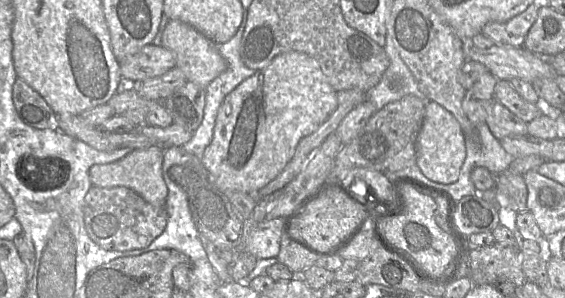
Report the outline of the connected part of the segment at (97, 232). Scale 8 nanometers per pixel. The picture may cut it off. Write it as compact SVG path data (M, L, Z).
M92 185L84 199L83 213L91 240L109 251L129 251L149 246L164 232L168 220L165 206L154 206L124 186L102 188Z

